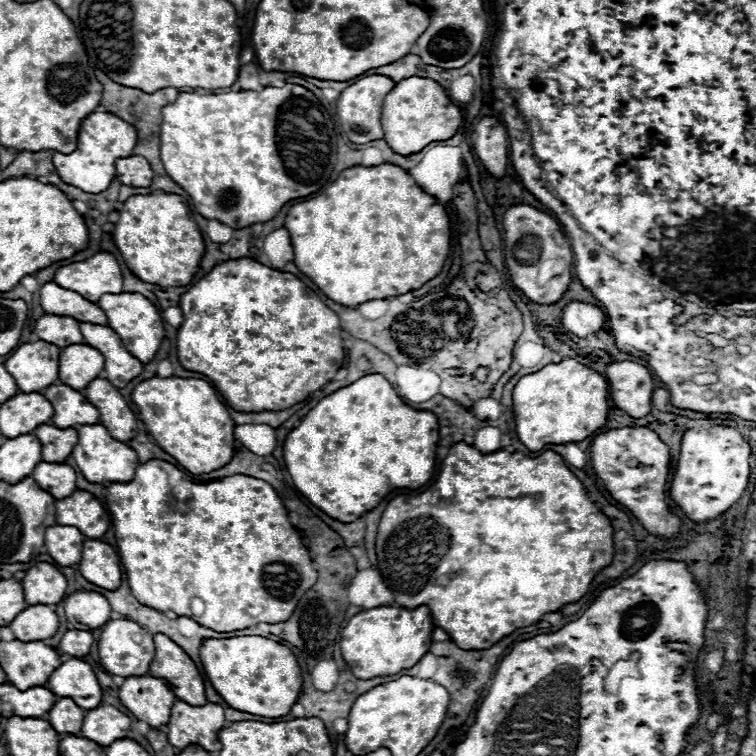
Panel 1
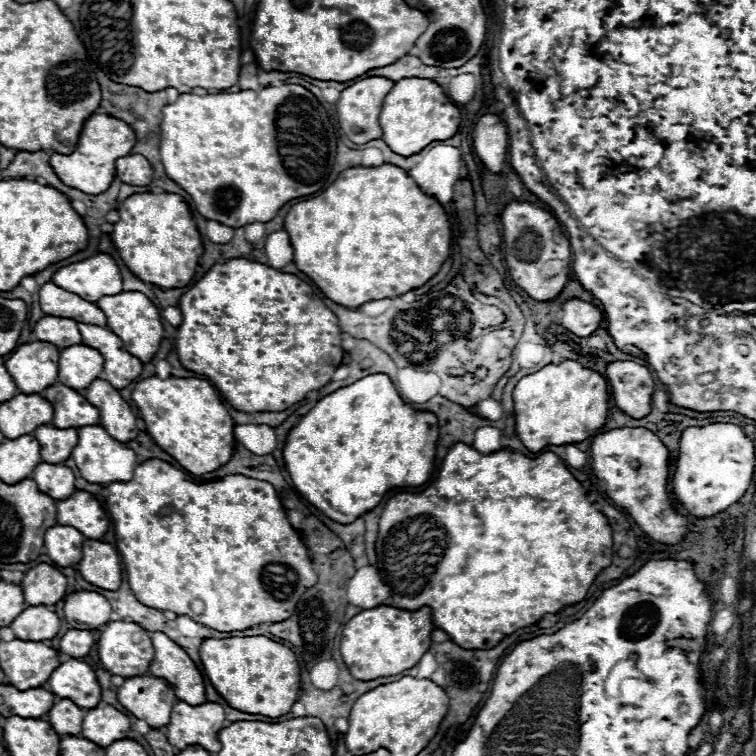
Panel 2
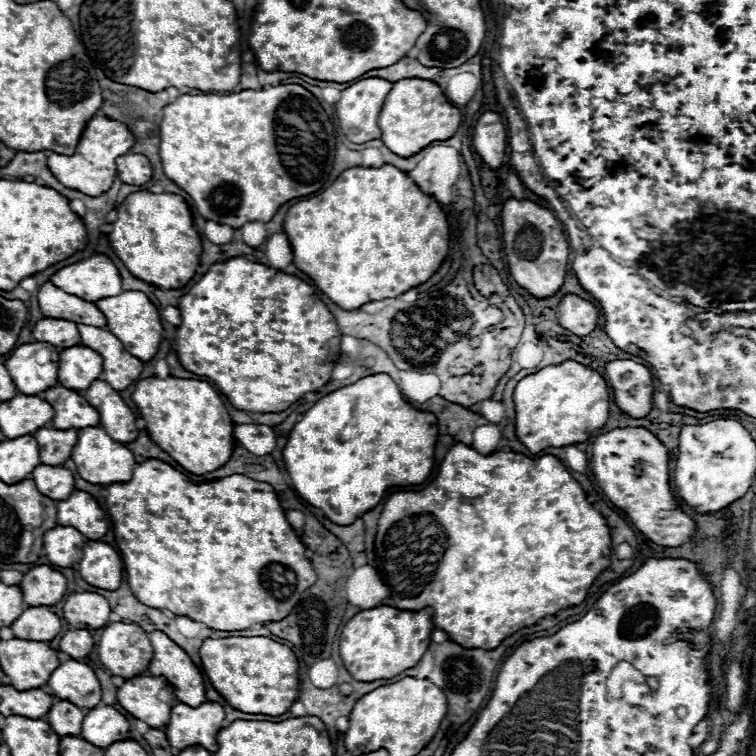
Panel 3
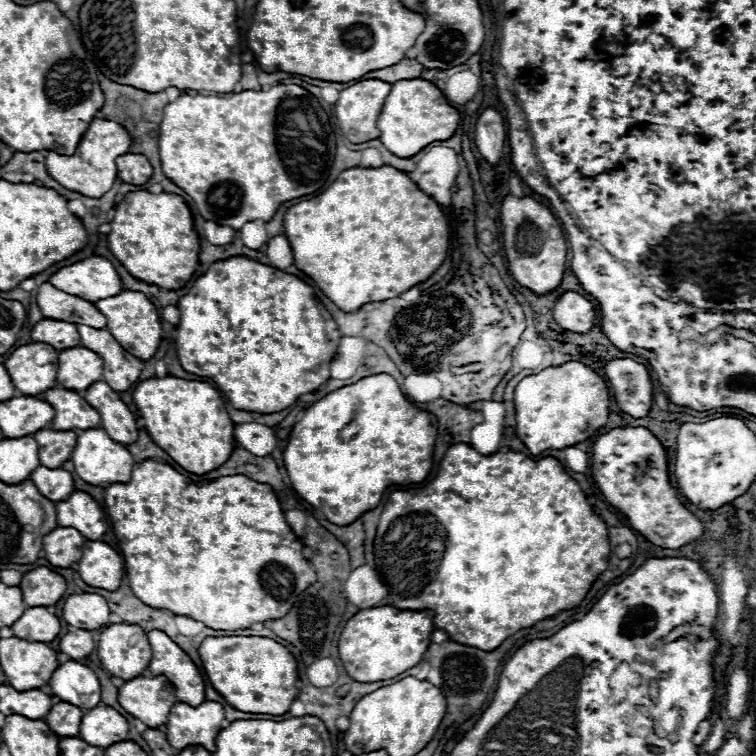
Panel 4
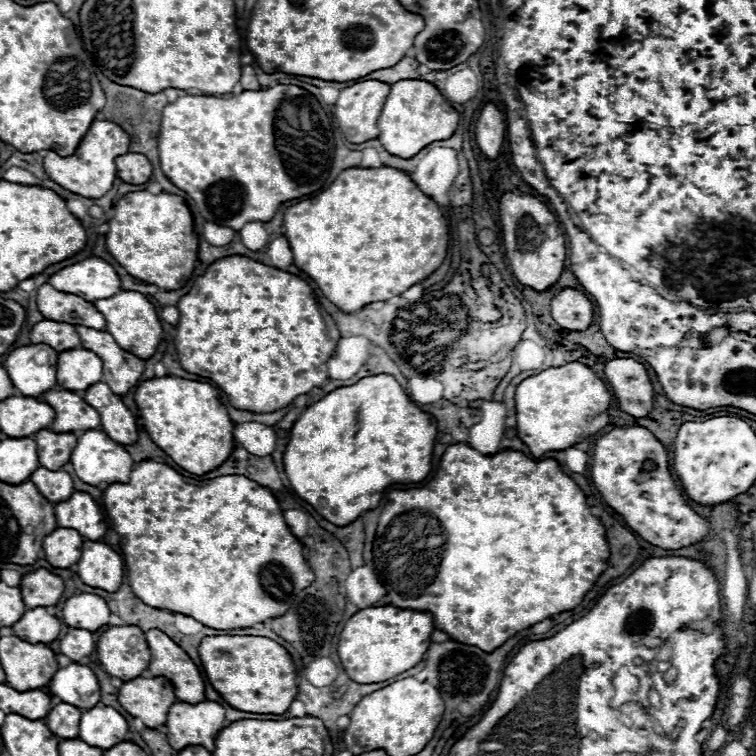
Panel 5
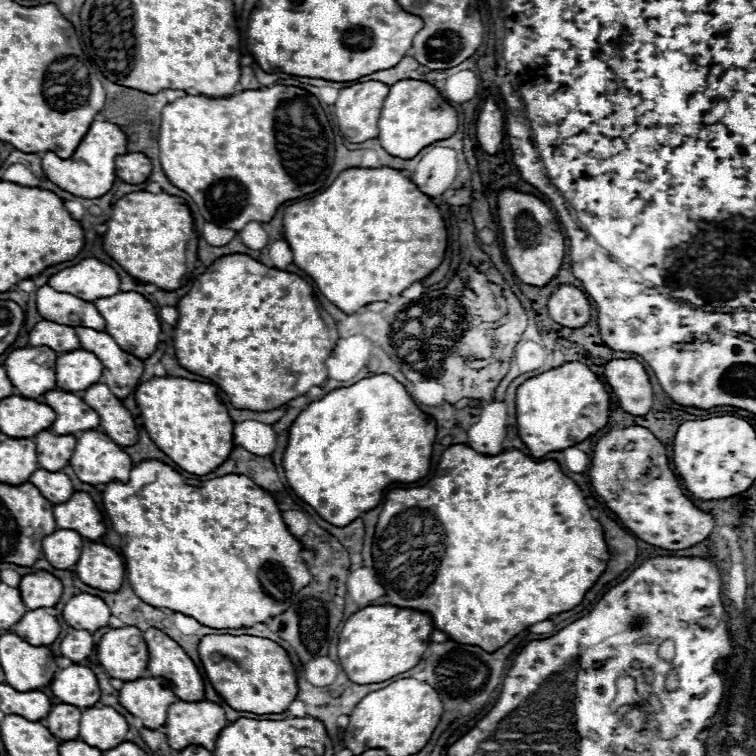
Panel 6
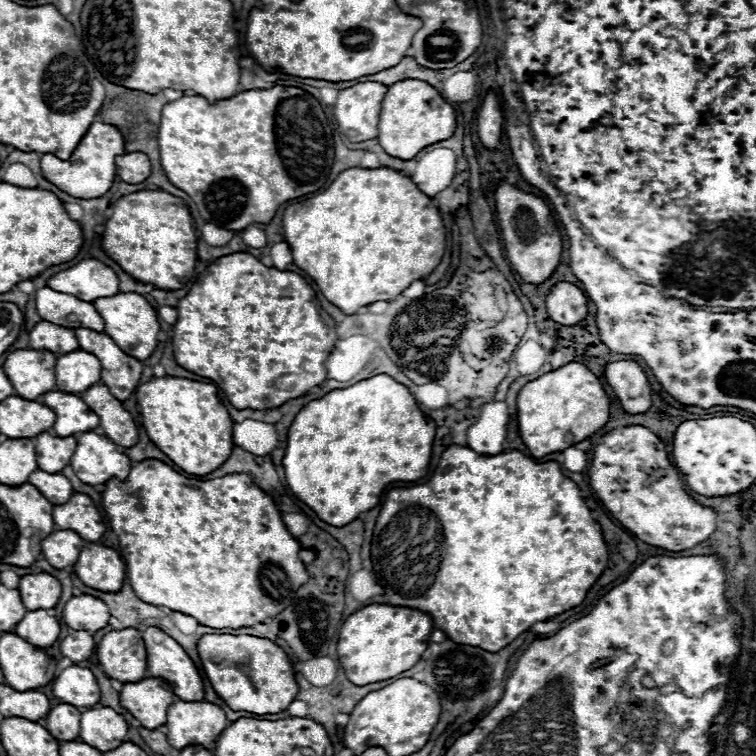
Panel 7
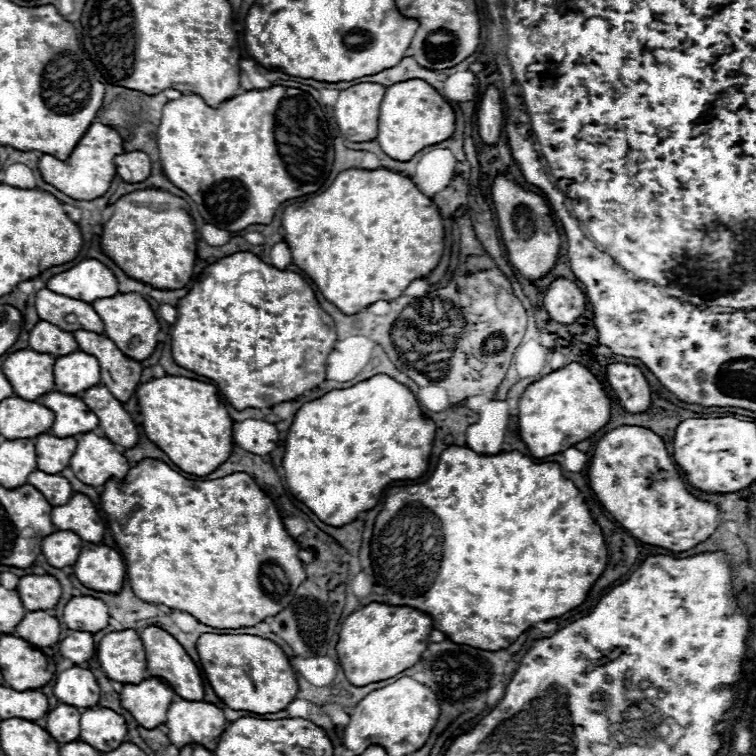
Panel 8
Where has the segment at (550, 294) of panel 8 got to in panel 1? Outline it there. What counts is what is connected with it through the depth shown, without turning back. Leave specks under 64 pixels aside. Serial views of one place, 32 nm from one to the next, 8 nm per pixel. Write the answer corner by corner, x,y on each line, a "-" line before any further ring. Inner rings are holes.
572,302
562,312
562,326
578,338
588,338
600,332
606,324
606,316
600,308
584,302

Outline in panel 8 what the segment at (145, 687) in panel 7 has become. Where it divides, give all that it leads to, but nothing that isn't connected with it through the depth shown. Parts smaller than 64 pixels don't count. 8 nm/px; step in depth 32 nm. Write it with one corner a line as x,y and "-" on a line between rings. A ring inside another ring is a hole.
146,678
138,684
124,684
120,692
122,708
126,708
138,724
148,730
164,724
172,700
176,700
176,694
164,678

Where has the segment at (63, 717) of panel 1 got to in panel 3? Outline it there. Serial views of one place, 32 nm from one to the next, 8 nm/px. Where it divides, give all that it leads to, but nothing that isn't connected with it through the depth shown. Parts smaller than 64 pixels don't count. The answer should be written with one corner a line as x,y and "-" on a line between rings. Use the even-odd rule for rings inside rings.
68,700
56,702
46,714
46,722
58,736
78,736
82,718
84,718
84,712

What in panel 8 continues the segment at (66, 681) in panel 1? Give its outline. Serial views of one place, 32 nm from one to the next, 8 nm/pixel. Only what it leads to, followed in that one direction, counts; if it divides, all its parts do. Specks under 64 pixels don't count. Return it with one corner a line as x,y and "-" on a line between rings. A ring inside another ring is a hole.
72,666
56,676
54,696
62,704
72,704
76,708
92,708
100,700
100,688
90,670

